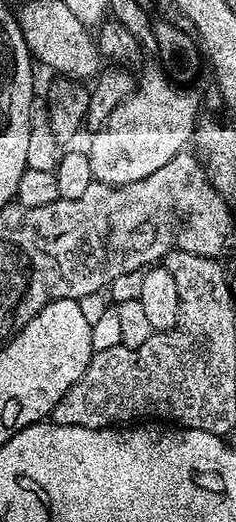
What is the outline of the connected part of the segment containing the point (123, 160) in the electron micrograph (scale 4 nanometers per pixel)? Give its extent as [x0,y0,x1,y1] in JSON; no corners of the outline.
[87,68,202,186]

